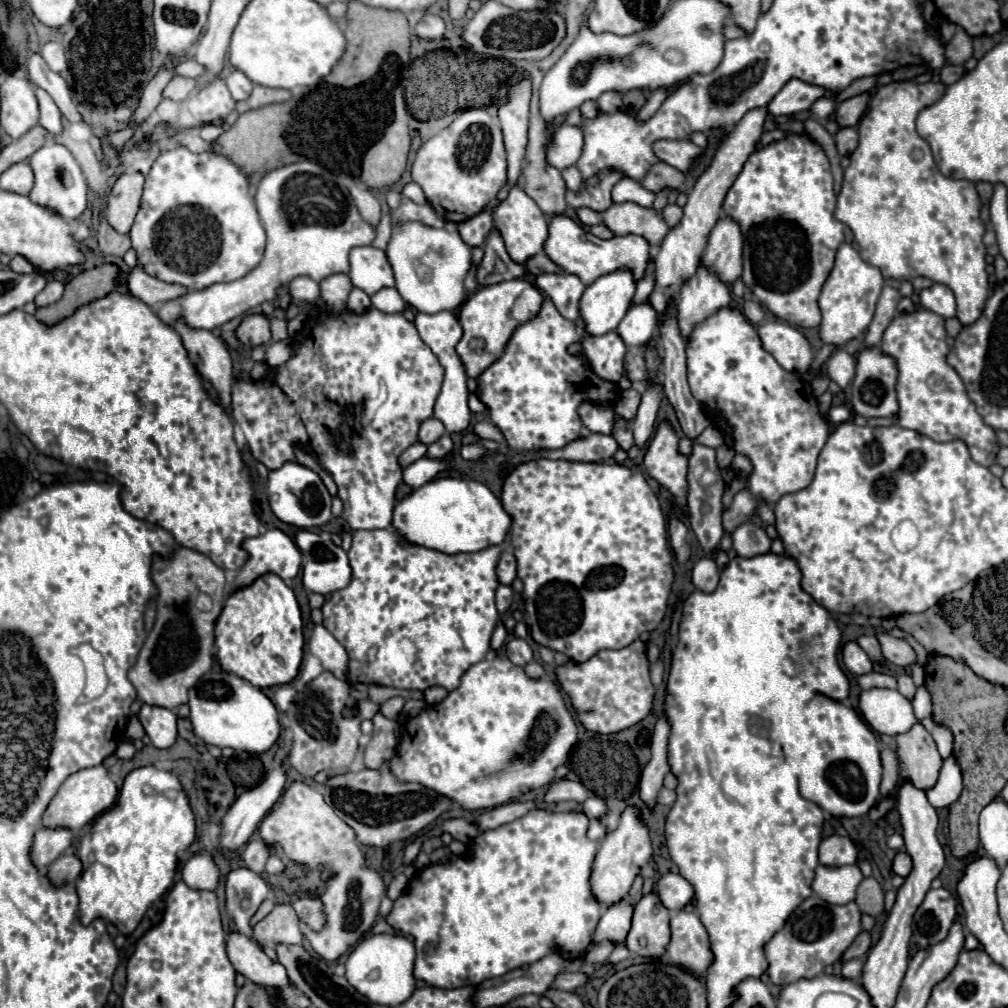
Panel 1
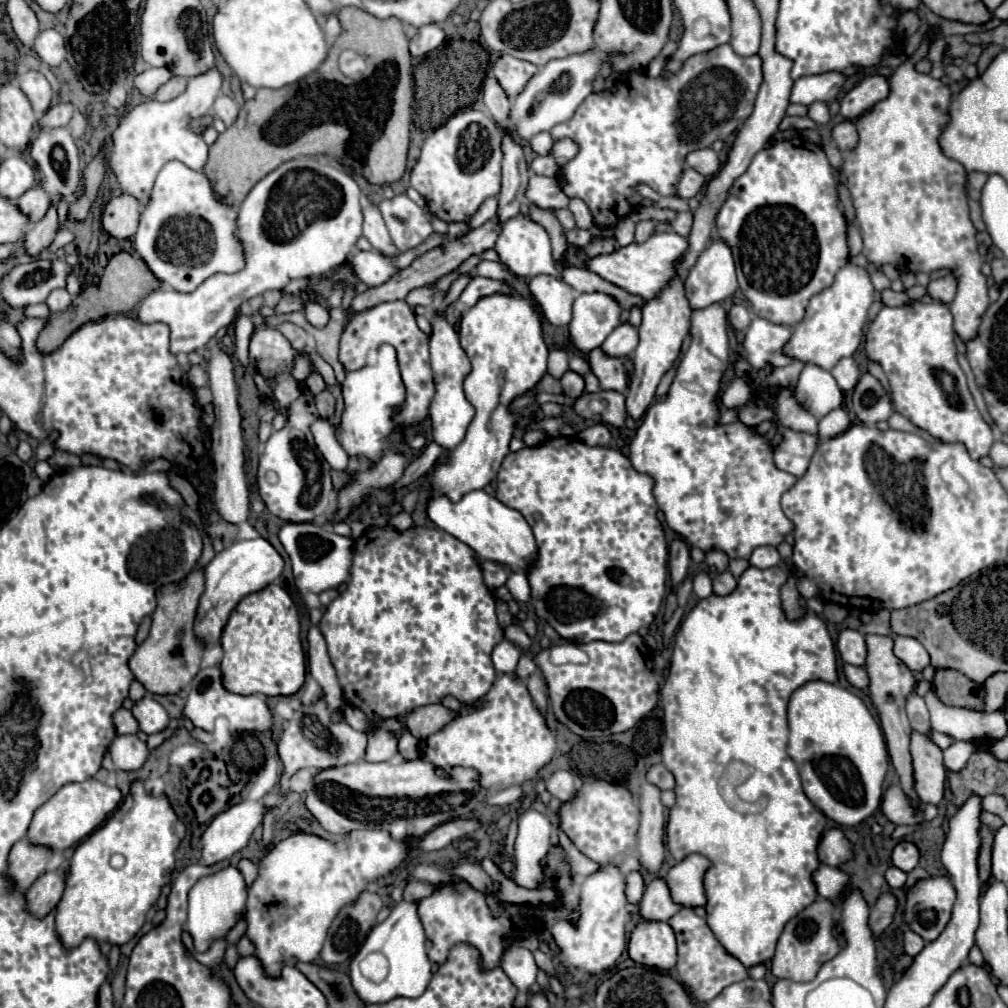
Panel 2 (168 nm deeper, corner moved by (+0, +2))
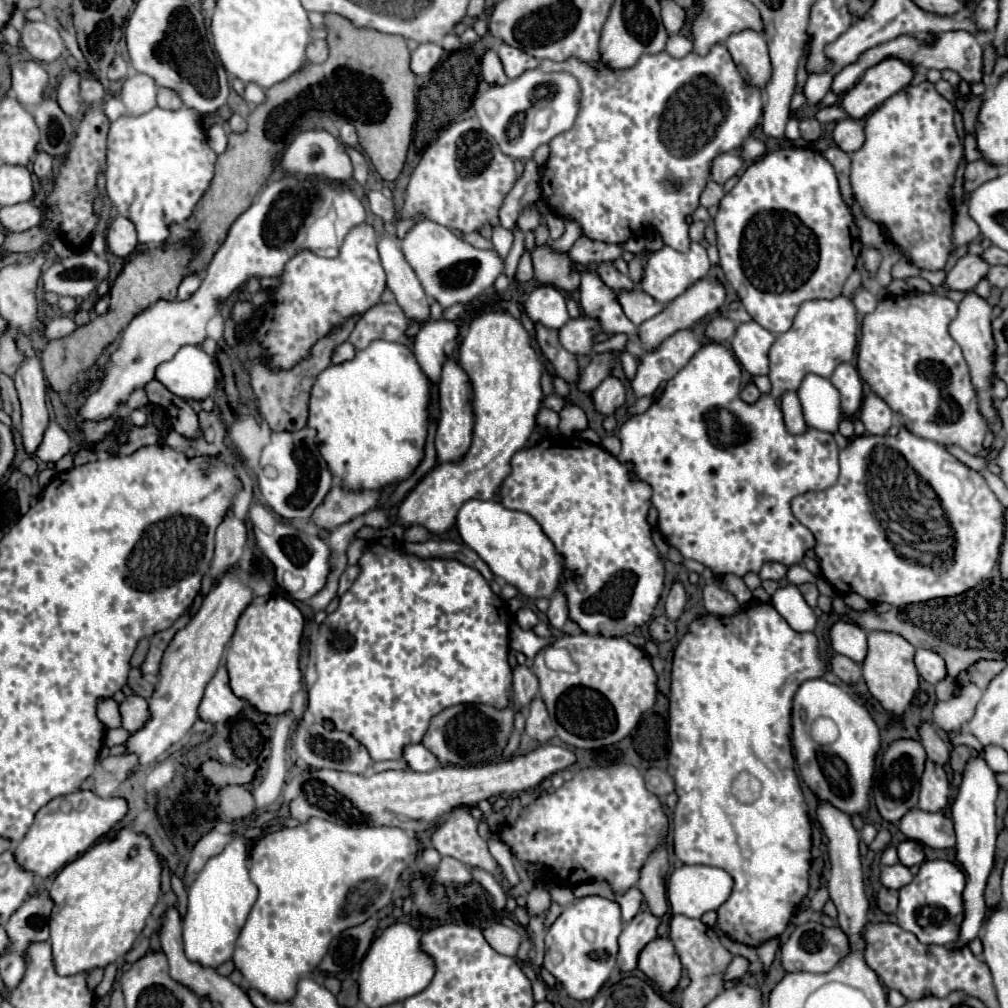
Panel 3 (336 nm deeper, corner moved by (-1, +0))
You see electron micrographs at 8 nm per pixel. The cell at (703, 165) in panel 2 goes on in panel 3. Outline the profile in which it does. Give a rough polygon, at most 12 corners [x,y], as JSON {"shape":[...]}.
{"shape":[[721,153],[711,163],[711,179],[723,185],[741,169],[733,153]]}

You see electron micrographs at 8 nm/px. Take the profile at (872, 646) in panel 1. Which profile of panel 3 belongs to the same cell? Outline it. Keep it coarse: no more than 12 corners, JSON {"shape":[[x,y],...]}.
{"shape":[[871,631],[861,663],[873,699],[905,717],[917,693],[915,647]]}

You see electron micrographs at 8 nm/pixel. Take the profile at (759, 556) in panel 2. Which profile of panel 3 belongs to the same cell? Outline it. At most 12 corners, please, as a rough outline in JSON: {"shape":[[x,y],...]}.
{"shape":[[763,563],[759,577],[781,581],[787,567],[781,563]]}

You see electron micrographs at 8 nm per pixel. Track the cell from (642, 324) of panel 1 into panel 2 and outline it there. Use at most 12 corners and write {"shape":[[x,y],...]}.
{"shape":[[624,323],[602,343],[604,355],[622,357],[634,353],[636,331]]}

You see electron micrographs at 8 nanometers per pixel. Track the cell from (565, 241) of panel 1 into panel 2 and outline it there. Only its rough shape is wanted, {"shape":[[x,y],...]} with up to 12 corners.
{"shape":[[664,231],[642,245],[588,259],[602,279],[656,299],[678,275],[686,237]]}

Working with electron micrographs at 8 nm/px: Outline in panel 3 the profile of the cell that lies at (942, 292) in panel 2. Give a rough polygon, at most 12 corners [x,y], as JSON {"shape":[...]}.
{"shape":[[967,253],[947,273],[937,291],[971,291],[989,265]]}

